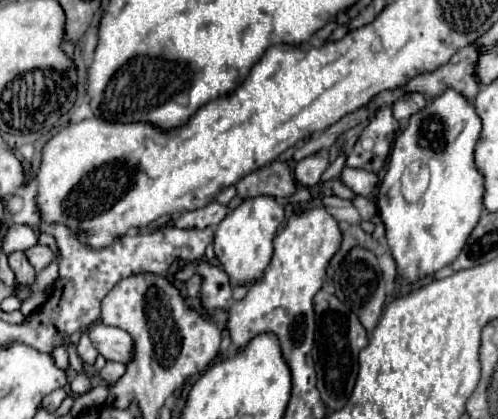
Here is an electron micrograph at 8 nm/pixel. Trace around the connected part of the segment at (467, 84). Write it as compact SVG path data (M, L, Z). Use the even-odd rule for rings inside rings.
M469 44L465 48L461 48L451 60L449 64L429 72L429 74L421 74L417 76L413 82L409 82L405 88L399 88L395 90L395 98L399 98L405 90L409 92L423 92L423 94L429 94L431 98L433 96L439 96L441 92L445 92L447 88L455 88L459 92L463 92L467 98L475 98L479 88L481 88L481 82L475 74L475 68L477 68L477 62L479 62L479 56L481 56L481 48L477 44Z

